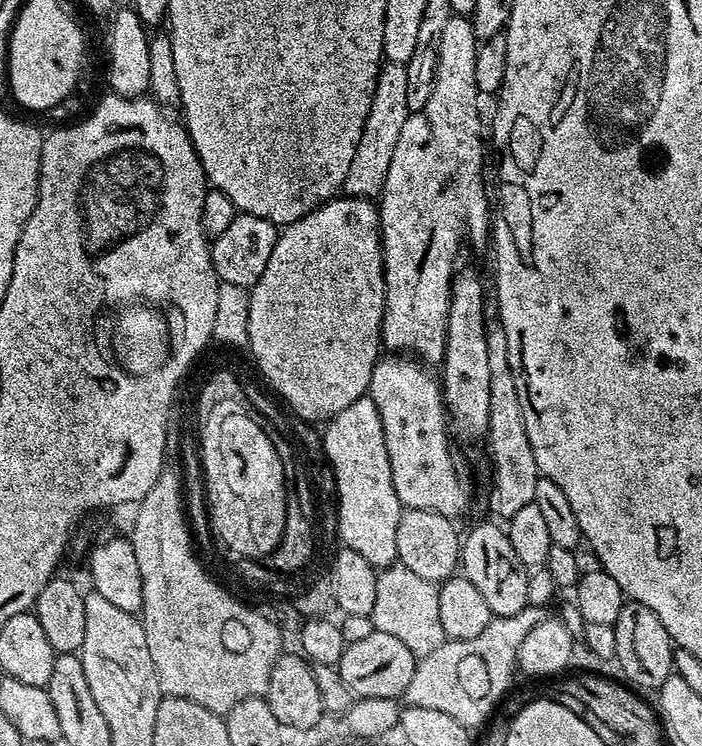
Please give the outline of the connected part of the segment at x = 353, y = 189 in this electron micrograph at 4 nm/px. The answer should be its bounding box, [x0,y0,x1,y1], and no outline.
[343,63,410,201]

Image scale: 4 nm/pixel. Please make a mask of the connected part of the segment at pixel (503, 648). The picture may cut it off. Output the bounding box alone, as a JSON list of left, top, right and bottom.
[406,607,541,730]

